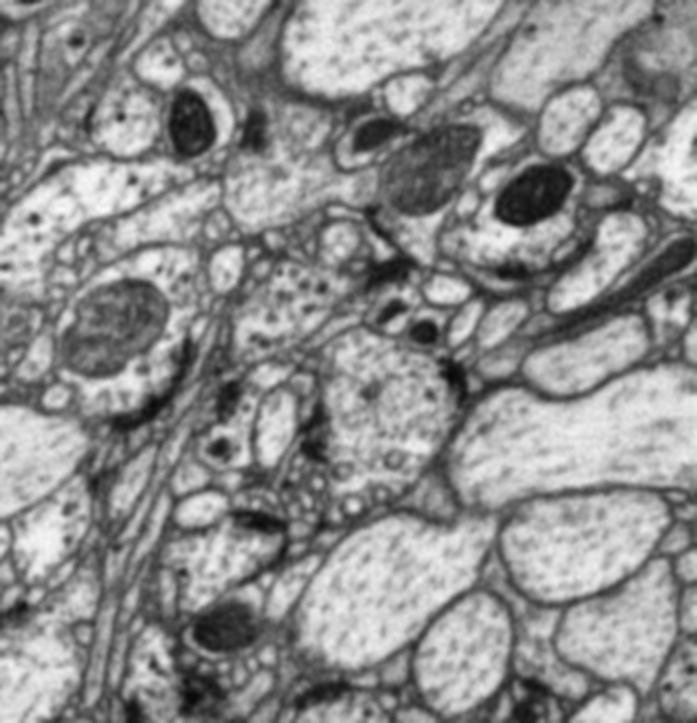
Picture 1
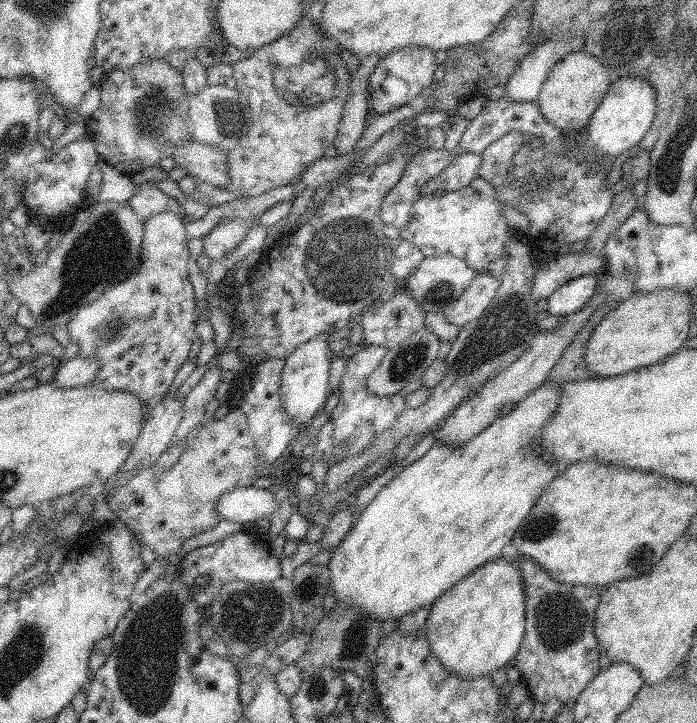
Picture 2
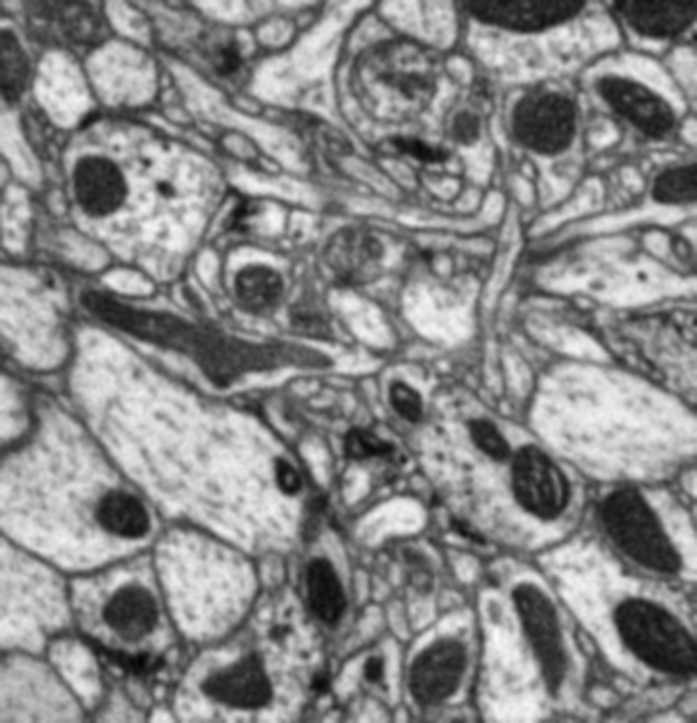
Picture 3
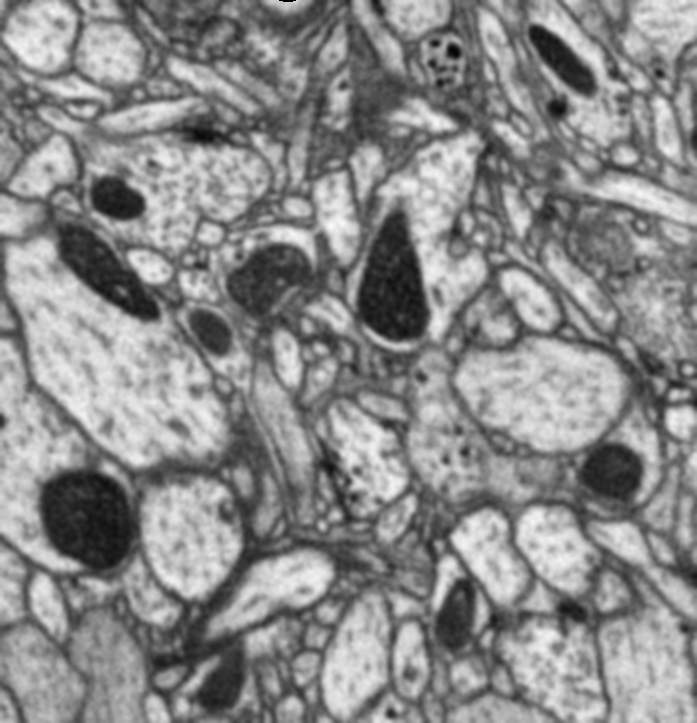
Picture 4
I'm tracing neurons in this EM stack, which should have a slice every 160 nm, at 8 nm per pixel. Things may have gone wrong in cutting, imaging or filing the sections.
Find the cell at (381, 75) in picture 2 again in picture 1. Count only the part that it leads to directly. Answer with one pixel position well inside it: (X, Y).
(405, 95)

